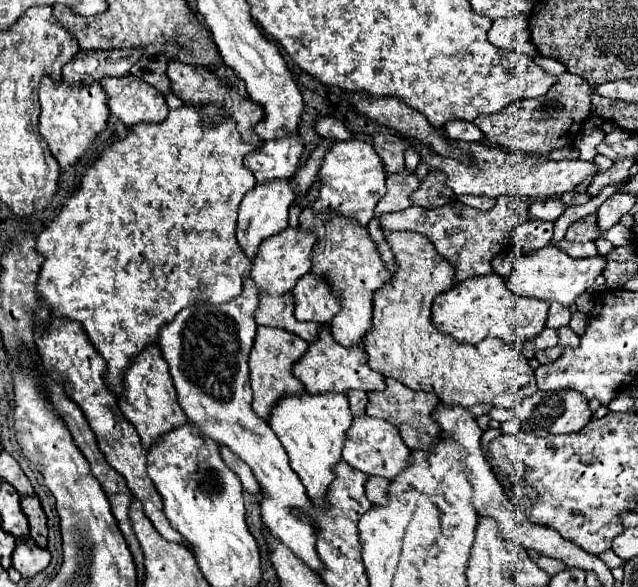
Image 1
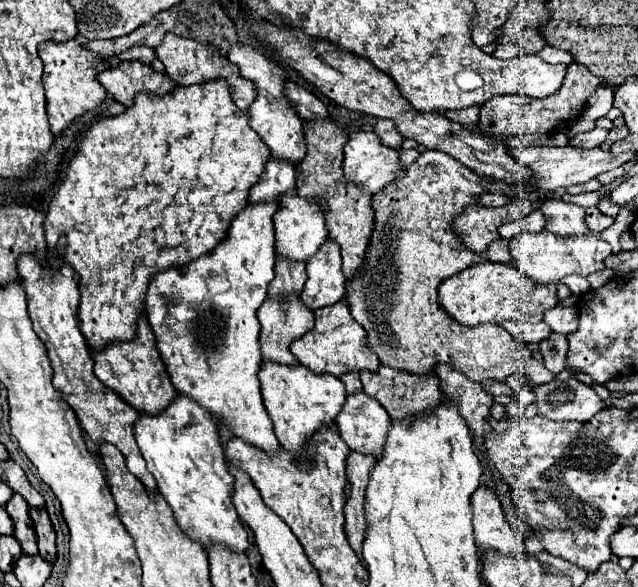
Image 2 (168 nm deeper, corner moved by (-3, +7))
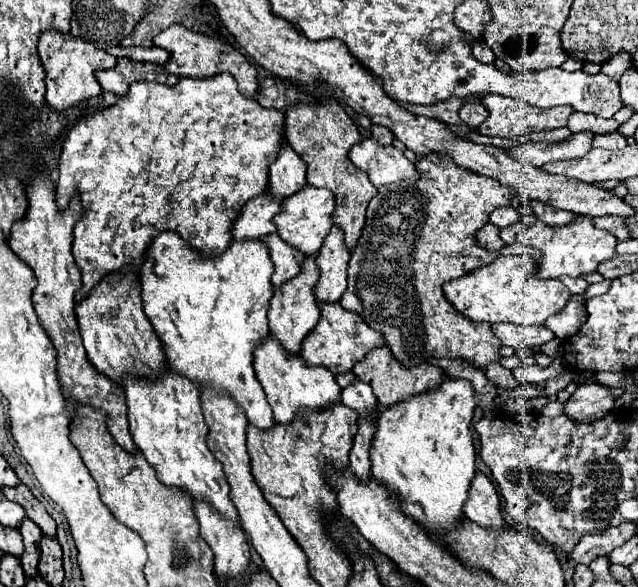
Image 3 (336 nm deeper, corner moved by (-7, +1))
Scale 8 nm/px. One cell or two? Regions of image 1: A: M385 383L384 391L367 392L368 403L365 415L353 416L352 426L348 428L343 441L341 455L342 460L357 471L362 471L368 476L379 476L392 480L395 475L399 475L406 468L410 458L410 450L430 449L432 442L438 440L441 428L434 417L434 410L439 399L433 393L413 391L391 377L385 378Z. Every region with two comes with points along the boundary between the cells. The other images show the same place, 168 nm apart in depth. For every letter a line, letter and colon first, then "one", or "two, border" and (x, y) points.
A: two, border (365, 414), (383, 418), (390, 422), (396, 428), (401, 440), (411, 449)

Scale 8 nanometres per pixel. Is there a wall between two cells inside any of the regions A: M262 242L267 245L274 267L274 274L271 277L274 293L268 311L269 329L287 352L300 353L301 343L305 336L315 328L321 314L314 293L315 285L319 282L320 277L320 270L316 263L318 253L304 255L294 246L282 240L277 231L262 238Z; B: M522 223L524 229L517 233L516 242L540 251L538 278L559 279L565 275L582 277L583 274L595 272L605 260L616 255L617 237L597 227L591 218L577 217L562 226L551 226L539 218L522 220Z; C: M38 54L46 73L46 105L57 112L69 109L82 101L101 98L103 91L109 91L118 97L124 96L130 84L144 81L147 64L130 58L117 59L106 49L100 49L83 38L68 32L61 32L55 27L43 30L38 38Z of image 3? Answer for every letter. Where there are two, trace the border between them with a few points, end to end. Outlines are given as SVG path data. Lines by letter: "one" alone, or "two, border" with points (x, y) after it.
A: two, border (304, 255), (300, 262), (299, 271), (274, 288)
B: one
C: two, border (118, 59), (112, 67), (100, 69), (94, 75), (102, 91)

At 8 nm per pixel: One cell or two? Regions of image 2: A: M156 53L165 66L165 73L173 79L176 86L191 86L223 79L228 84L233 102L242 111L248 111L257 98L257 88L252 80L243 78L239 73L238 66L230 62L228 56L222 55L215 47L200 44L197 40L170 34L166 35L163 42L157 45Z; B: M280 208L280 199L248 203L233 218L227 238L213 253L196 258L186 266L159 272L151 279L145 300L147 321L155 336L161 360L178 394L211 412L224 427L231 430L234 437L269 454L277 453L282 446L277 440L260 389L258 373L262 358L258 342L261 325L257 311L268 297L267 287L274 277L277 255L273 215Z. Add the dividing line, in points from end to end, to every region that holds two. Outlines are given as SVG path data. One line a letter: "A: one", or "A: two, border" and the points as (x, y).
A: one
B: one

